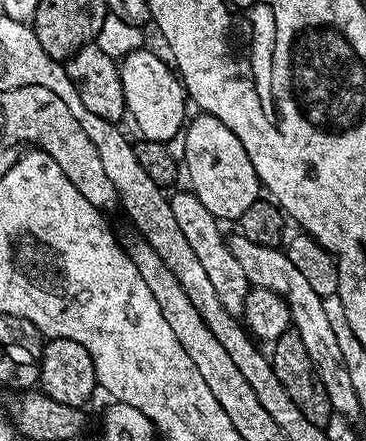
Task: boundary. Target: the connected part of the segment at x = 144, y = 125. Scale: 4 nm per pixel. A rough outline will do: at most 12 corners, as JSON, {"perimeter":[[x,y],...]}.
{"perimeter":[[145,47],[120,62],[125,107],[144,140],[169,143],[187,94]]}

